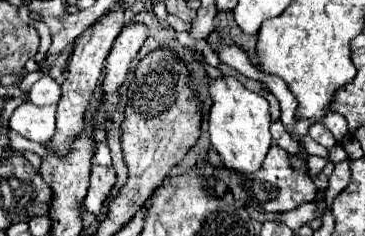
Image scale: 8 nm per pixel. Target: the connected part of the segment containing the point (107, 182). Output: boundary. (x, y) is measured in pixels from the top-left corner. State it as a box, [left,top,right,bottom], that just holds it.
[85,165,115,213]

